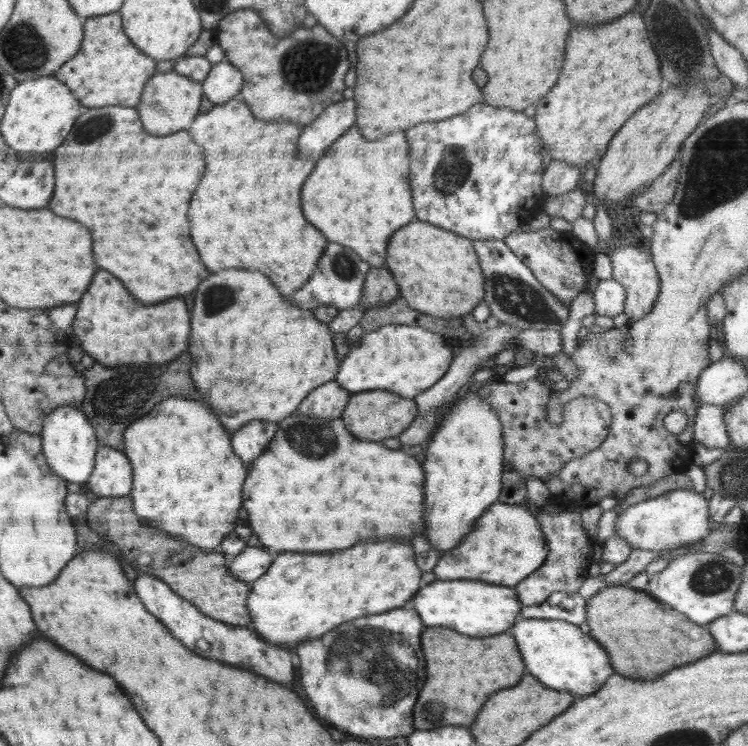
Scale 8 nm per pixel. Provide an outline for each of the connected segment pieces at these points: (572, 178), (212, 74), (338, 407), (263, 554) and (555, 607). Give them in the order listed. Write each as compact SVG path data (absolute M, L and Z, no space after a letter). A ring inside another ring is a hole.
M547 160L542 174L542 190L548 197L561 196L576 189L584 168L562 160Z
M224 60L213 64L204 79L203 96L220 105L238 96L243 85L243 74L232 63Z
M326 382L308 394L300 402L296 412L322 418L338 418L348 402L350 394L342 390L336 382Z
M245 548L228 565L228 573L247 583L258 580L268 566L272 564L274 556L270 550L264 548Z
M553 592L540 604L523 606L519 619L560 619L574 625L586 621L587 600L576 592Z

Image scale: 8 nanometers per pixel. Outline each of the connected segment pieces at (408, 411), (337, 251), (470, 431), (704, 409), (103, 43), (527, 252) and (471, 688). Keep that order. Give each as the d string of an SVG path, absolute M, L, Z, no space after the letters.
M372 390L372 392L352 396L342 414L342 420L344 420L344 426L348 426L348 430L354 436L358 436L362 440L378 442L378 440L394 438L394 436L402 434L414 422L416 414L418 414L418 408L416 408L414 400L400 398L398 394L384 392L384 390Z
M330 242L326 246L312 278L292 298L300 306L304 306L311 311L324 305L334 305L338 310L356 307L362 298L364 281L369 270L370 265L360 259L360 256L354 250L350 250L348 246Z
M467 387L452 406L447 414L440 420L438 429L430 436L424 445L424 528L426 528L426 540L436 546L440 555L452 548L456 548L462 538L474 530L476 520L488 510L491 504L498 501L502 492L503 473L507 465L504 460L504 440L502 440L502 426L496 412L490 408L490 404L482 402L478 398L478 387Z
M700 403L694 417L693 439L708 448L731 447L726 423L724 422L726 409L722 405Z
M119 11L85 19L83 27L83 40L78 54L53 76L64 82L76 100L80 100L88 109L108 105L135 107L140 102L144 84L155 75L158 61L142 54L126 36Z
M550 227L533 232L516 230L503 241L513 254L532 271L538 281L564 305L570 306L572 300L585 290L595 254L591 247L579 241L572 232L556 231Z
M436 626L426 627L421 638L428 662L428 680L414 706L415 729L432 730L456 724L470 726L490 694L514 686L526 674L518 643L510 632L480 638Z

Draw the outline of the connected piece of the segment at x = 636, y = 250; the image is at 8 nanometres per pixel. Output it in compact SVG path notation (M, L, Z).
M645 243L634 247L615 247L614 251L610 252L609 258L613 266L613 279L618 281L626 291L623 312L632 321L640 320L652 311L660 291L659 277L649 247Z

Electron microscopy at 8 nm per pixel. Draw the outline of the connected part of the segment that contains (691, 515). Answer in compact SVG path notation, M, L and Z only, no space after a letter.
M694 489L674 490L662 496L644 500L640 504L634 504L626 508L622 514L618 514L615 522L615 534L624 537L633 549L644 551L660 552L699 542L710 532L708 499L702 492Z

